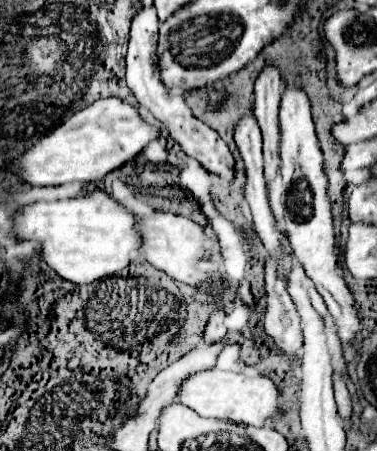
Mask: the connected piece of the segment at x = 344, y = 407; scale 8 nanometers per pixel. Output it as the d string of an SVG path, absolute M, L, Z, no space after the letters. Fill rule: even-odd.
M339 377L335 381L335 401L337 401L337 407L339 407L339 415L345 421L349 421L351 419L351 399L349 399L349 391L347 391L343 377Z

